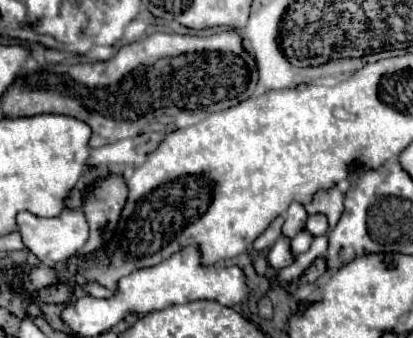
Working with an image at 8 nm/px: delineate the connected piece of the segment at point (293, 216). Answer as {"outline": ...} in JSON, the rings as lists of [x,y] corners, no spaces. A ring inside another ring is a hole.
{"outline":[[[294,202],[294,204],[290,204],[290,208],[286,210],[284,218],[286,218],[286,222],[284,222],[282,234],[288,236],[288,238],[294,238],[300,230],[304,230],[306,220],[308,220],[308,214],[306,214],[306,210],[304,210],[302,204]]]}

